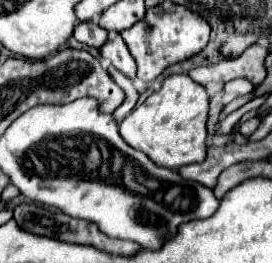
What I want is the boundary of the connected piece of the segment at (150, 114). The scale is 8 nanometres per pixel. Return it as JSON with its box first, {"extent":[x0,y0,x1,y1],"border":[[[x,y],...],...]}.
{"extent":[120,74,208,170],"border":[[[172,74],[164,78],[160,90],[152,92],[128,118],[120,124],[120,136],[134,150],[144,152],[154,164],[178,170],[206,158],[206,120],[208,120],[208,92],[202,84],[186,74]]]}

